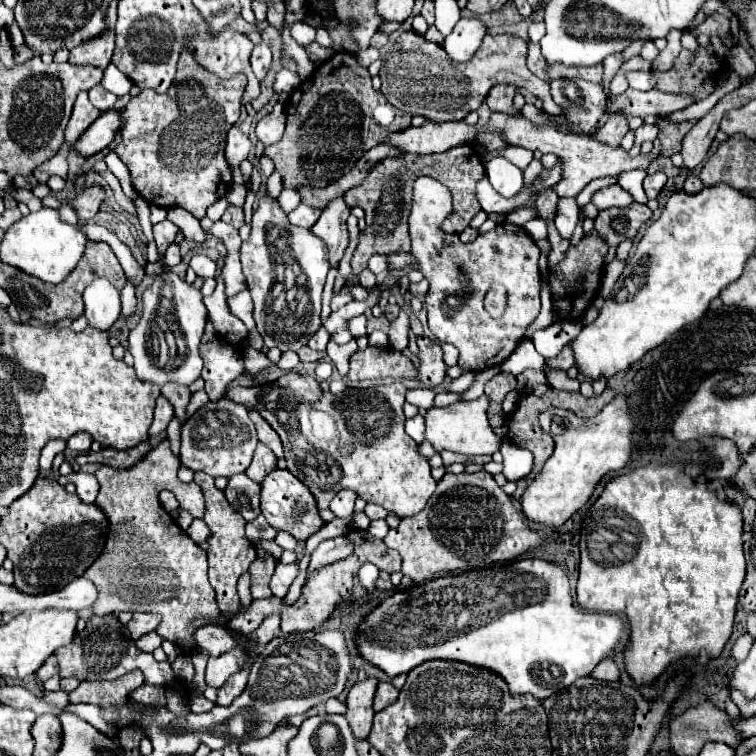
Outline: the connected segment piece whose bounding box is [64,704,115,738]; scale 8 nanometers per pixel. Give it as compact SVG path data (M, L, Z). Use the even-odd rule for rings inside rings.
M68 704L64 708L64 712L76 713L80 718L88 721L91 725L96 727L101 733L110 737L115 737L115 729L102 718L100 708L90 704Z

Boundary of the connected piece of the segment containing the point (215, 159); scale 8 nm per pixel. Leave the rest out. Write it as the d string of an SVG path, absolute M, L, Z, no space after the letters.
M188 47L182 49L178 63L178 77L166 93L156 93L152 89L140 91L138 97L132 97L122 109L122 129L120 143L114 145L114 151L130 169L134 189L144 201L160 207L182 207L190 211L196 219L206 215L206 209L220 197L224 197L232 187L230 167L224 159L226 131L240 117L240 97L246 87L246 75L234 75L232 79L220 79L218 75L204 69Z

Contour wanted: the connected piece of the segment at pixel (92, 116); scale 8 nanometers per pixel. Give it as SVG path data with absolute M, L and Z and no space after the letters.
M82 91L82 93L78 95L76 103L74 103L74 111L72 111L72 117L70 117L68 127L66 127L66 141L68 141L70 145L74 145L76 139L78 139L78 135L80 135L82 131L86 131L86 129L98 119L100 113L102 113L102 111L98 111L98 109L90 103L88 93Z

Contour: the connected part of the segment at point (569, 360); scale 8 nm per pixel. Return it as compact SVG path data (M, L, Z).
M568 343L562 351L560 351L560 355L558 357L554 357L554 359L548 359L546 361L550 367L556 367L556 369L570 369L572 365L574 365L574 349L572 349L572 345Z

